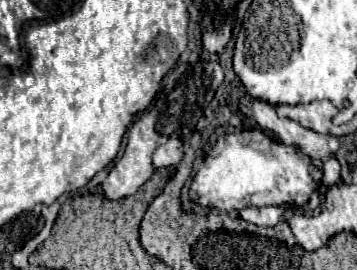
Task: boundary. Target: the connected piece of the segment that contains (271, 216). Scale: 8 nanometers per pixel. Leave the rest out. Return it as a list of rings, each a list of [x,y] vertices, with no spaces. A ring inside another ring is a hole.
[[[246,207],[240,211],[240,217],[260,227],[276,227],[282,221],[282,209],[280,207],[260,207],[260,209]]]

